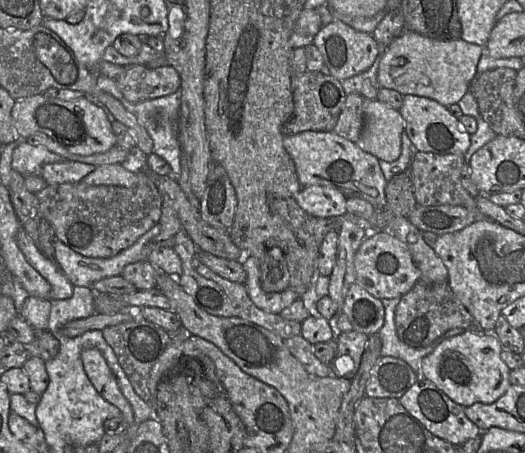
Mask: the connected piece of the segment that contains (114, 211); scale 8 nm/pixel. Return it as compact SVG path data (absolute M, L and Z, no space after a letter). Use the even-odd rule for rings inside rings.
M155 182L130 188L64 183L48 185L36 195L40 220L46 219L58 240L86 257L105 258L120 253L159 223L162 215L162 195Z

